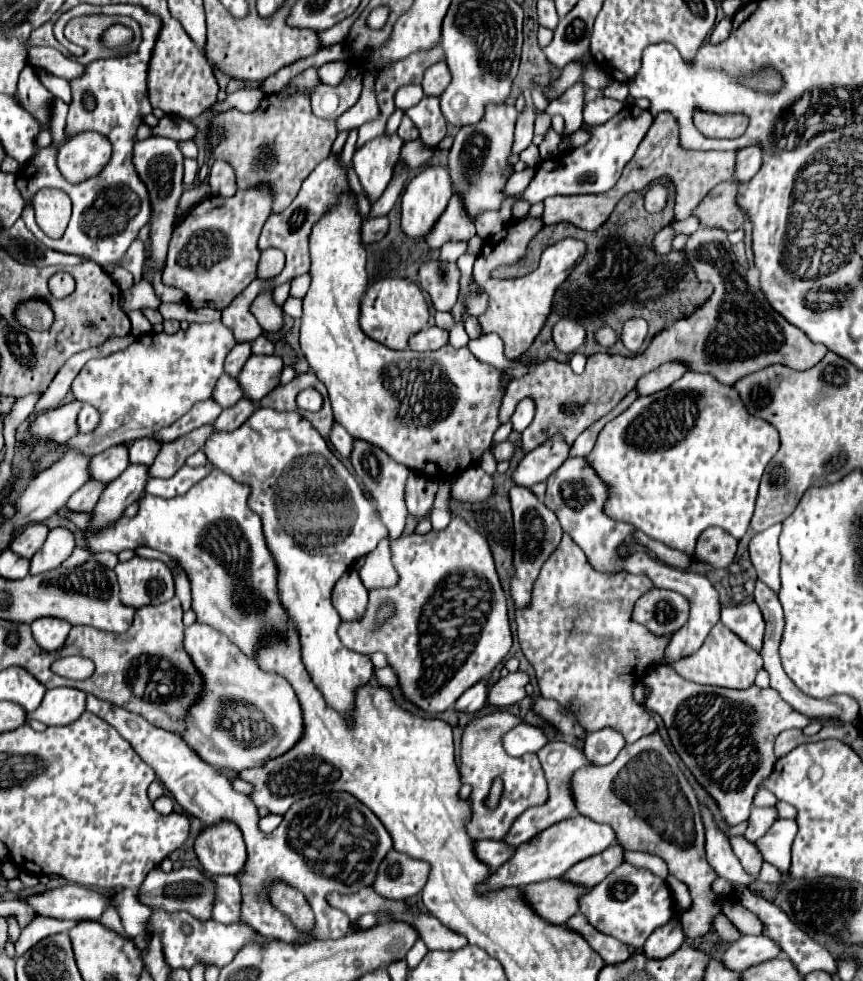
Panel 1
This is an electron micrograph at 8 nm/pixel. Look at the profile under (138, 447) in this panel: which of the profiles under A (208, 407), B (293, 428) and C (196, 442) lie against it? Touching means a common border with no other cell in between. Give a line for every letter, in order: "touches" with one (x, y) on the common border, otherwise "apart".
A: touches (155, 440)
B: apart
C: touches (155, 456)

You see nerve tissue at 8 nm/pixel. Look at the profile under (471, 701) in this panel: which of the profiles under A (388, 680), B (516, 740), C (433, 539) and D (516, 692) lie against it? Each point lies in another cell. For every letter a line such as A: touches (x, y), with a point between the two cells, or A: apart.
A: apart
B: apart
C: touches (469, 688)
D: touches (486, 695)

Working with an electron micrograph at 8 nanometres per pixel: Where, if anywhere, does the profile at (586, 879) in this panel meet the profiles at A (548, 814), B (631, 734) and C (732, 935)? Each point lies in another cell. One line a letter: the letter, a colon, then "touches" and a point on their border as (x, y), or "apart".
A: apart
B: apart
C: apart

